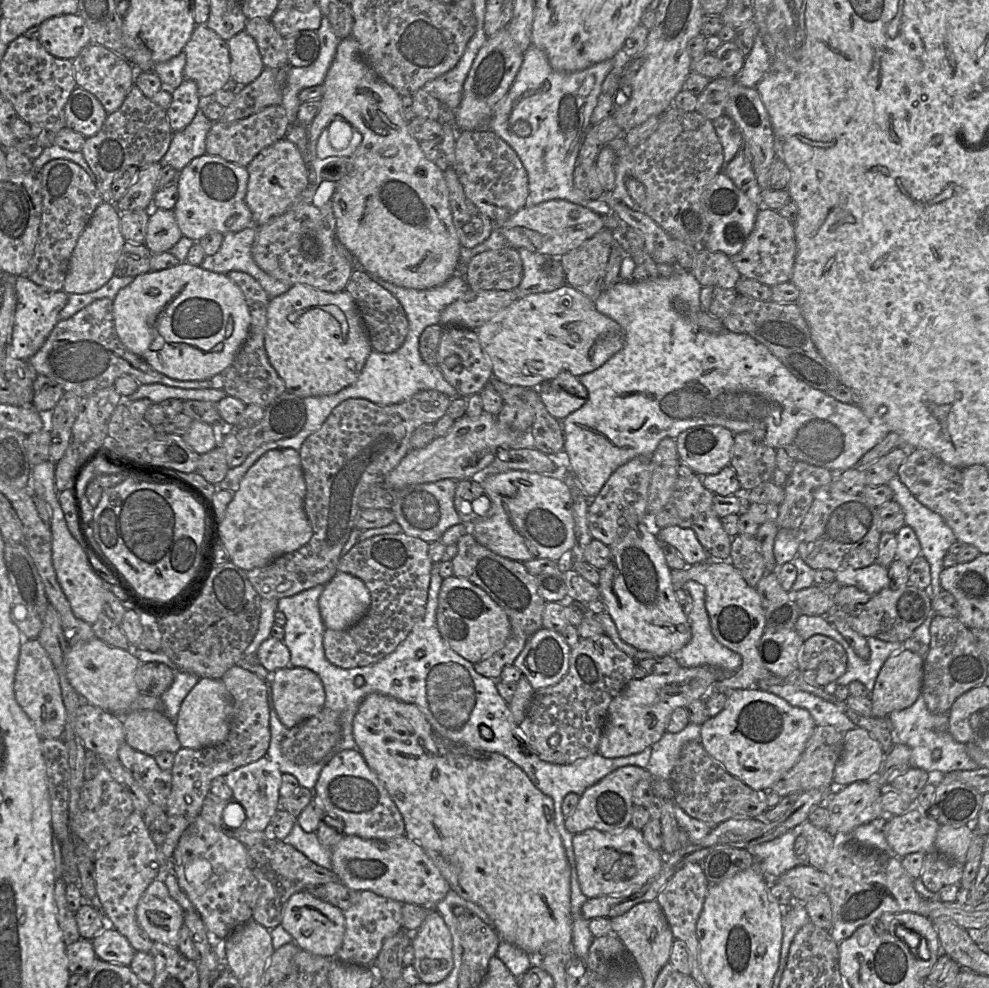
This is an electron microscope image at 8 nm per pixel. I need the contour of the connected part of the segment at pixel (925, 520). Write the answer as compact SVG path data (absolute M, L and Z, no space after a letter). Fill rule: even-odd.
M897 475L890 479L887 485L893 491L892 499L901 506L904 512L905 525L910 526L914 530L919 540L921 555L925 557L930 565L931 584L928 589L932 597L938 595L943 590L940 584L940 574L944 569L943 558L948 553L949 548L957 542L957 539L942 517L917 501Z

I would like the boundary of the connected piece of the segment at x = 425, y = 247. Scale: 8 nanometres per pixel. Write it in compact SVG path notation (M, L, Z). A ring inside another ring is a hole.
M353 36L346 37L340 40L335 57L332 61L332 64L327 72L323 83L323 95L321 98L321 108L318 114L314 117L313 121L307 128L307 152L308 152L308 165L316 158L316 145L321 135L322 131L330 125L330 123L334 119L344 119L346 120L352 127L359 131L362 135L362 142L357 147L355 152L349 158L341 158L337 161L332 162L333 164L328 164L325 166L324 174L326 176L336 176L338 172L336 168L340 167L340 171L343 172L341 178L334 182L335 183L335 191L332 195L332 210L336 219L336 238L350 253L353 255L357 267L362 268L366 271L370 276L379 277L387 282L390 282L394 285L403 288L410 289L430 289L437 287L447 280L449 280L453 275L458 273L458 267L460 265L460 258L462 253L462 246L460 244L456 229L452 220L452 212L449 203L449 190L444 178L444 171L440 170L437 165L428 160L424 153L422 152L419 141L416 140L409 130L409 122L406 121L403 115L402 110L402 96L398 94L398 92L383 81L366 63L366 61L362 58L359 50L359 44L357 40ZM395 146L398 150L397 154L393 157L383 157L380 155L381 149Z

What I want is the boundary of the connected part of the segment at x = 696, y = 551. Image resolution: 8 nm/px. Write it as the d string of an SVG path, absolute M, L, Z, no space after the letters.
M679 525L668 526L656 529L656 536L672 545L679 552L687 566L705 562L723 561L723 559L708 555L708 552L701 545L692 529L682 528Z

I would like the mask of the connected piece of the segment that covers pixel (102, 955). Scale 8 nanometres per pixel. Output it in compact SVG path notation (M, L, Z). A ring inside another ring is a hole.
M106 926L91 942L97 958L109 963L129 967L136 953L127 939L111 926Z

